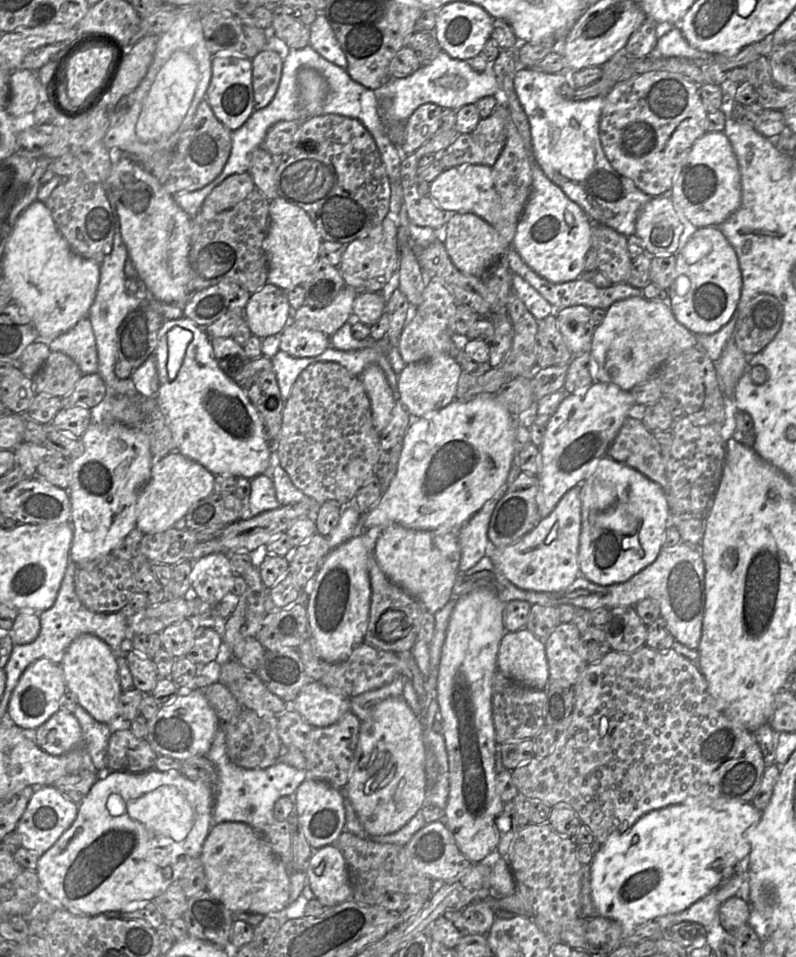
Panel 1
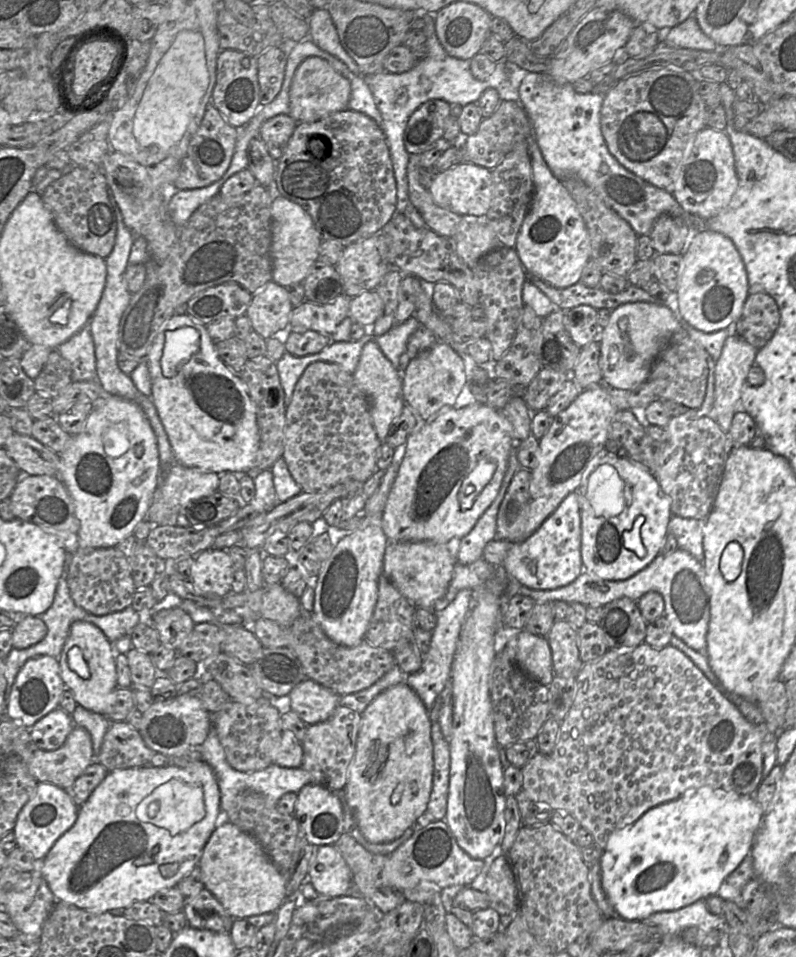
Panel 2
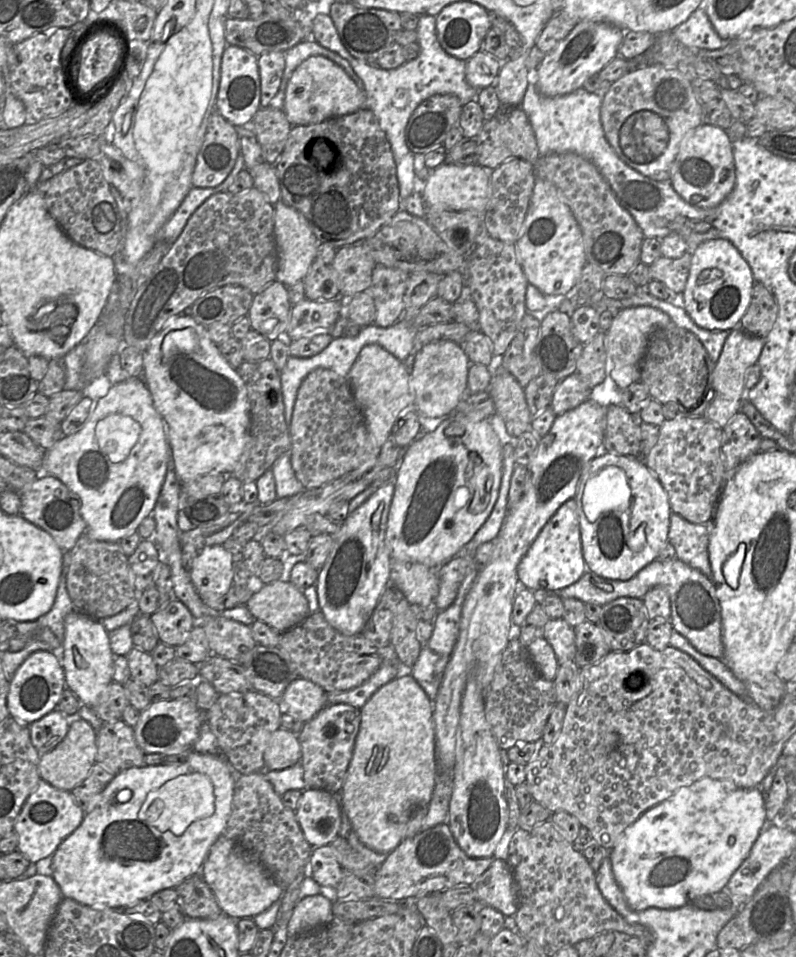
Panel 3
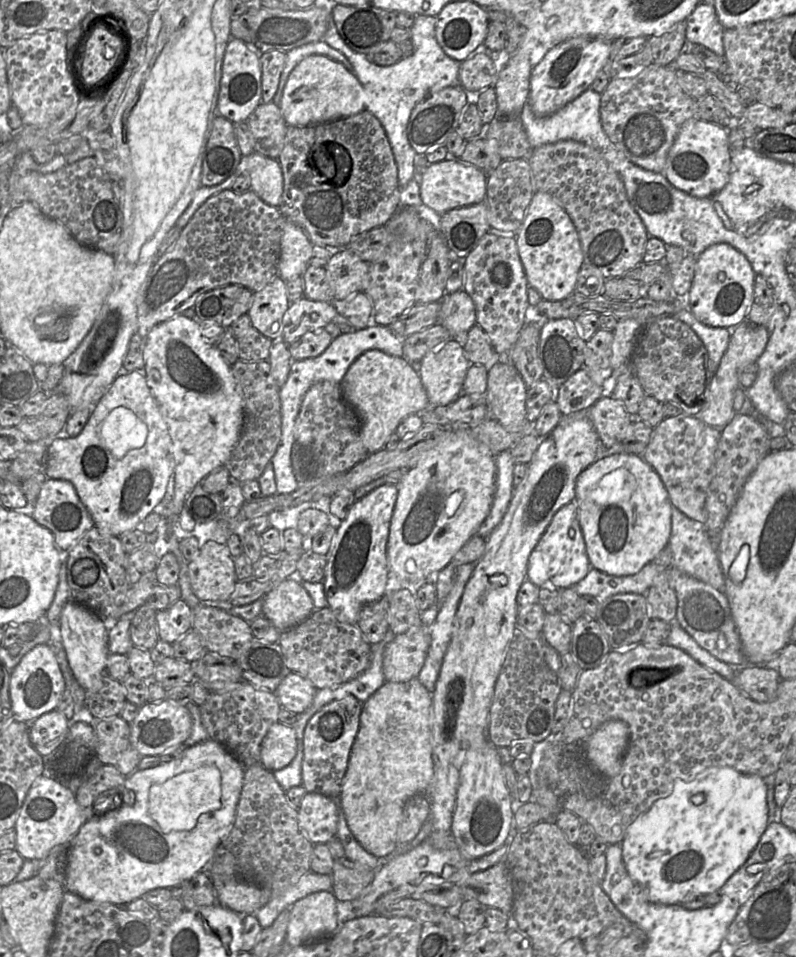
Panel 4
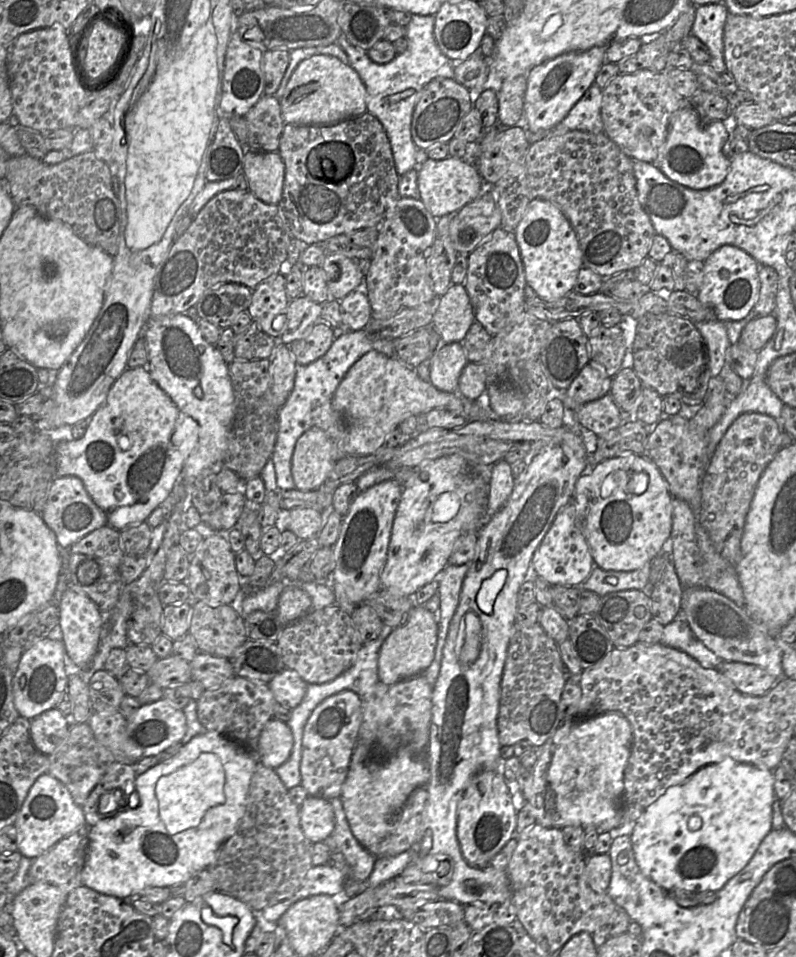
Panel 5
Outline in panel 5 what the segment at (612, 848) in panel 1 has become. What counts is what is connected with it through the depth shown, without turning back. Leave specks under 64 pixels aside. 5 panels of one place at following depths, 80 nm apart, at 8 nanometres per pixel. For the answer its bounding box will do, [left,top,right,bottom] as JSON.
[630,757,774,891]

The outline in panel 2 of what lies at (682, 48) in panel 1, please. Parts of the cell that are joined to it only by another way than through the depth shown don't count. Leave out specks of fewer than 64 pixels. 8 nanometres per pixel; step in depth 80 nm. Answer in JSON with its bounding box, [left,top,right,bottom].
[664,15,718,52]

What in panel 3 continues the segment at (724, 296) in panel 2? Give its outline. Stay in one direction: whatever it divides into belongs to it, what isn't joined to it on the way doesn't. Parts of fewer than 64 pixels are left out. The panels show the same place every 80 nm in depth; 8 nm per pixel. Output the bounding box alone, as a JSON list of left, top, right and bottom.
[680,238,754,331]

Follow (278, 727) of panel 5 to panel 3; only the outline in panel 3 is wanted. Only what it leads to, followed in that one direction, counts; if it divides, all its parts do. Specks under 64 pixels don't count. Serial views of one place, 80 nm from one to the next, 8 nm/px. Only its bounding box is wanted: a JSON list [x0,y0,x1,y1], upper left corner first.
[264,727,301,770]

